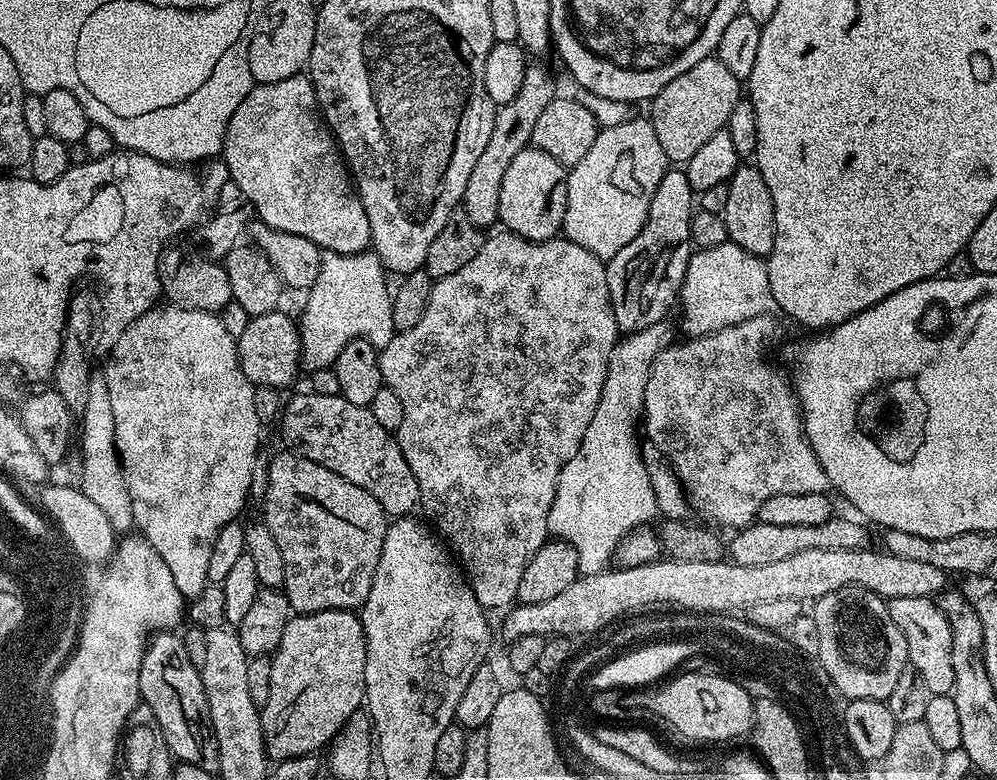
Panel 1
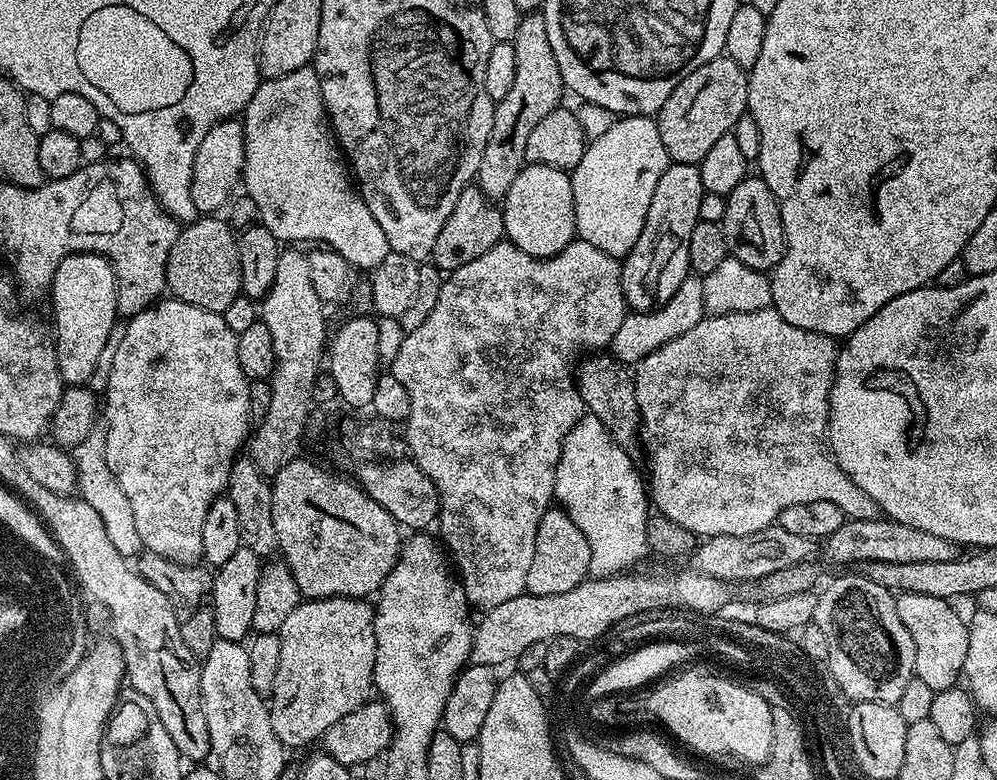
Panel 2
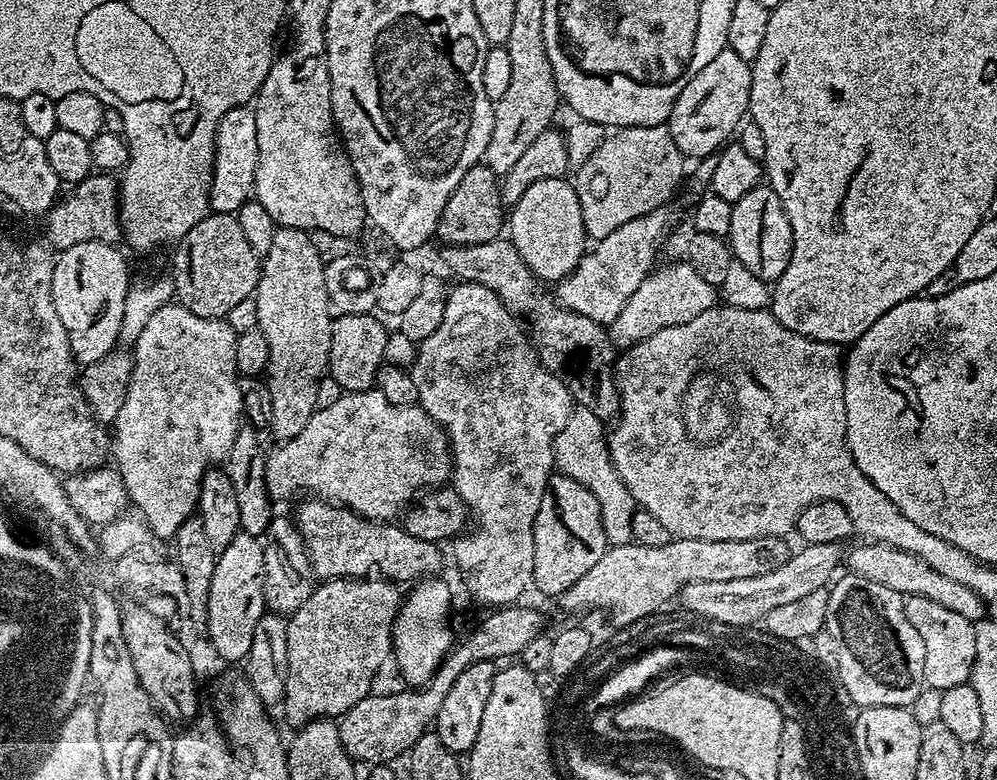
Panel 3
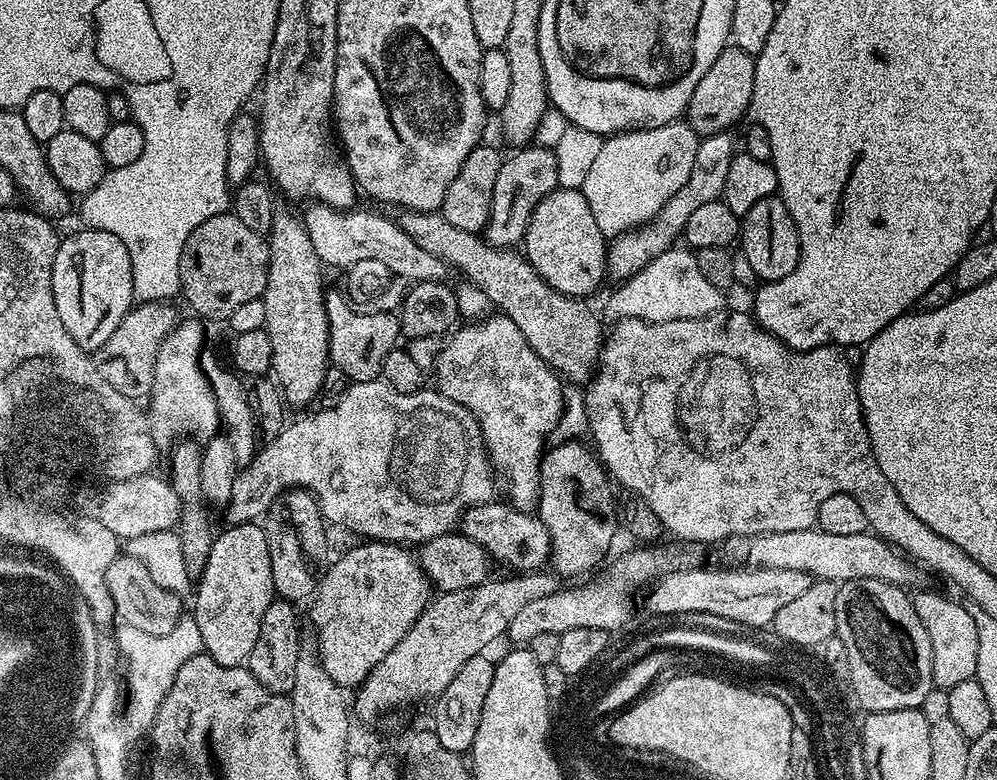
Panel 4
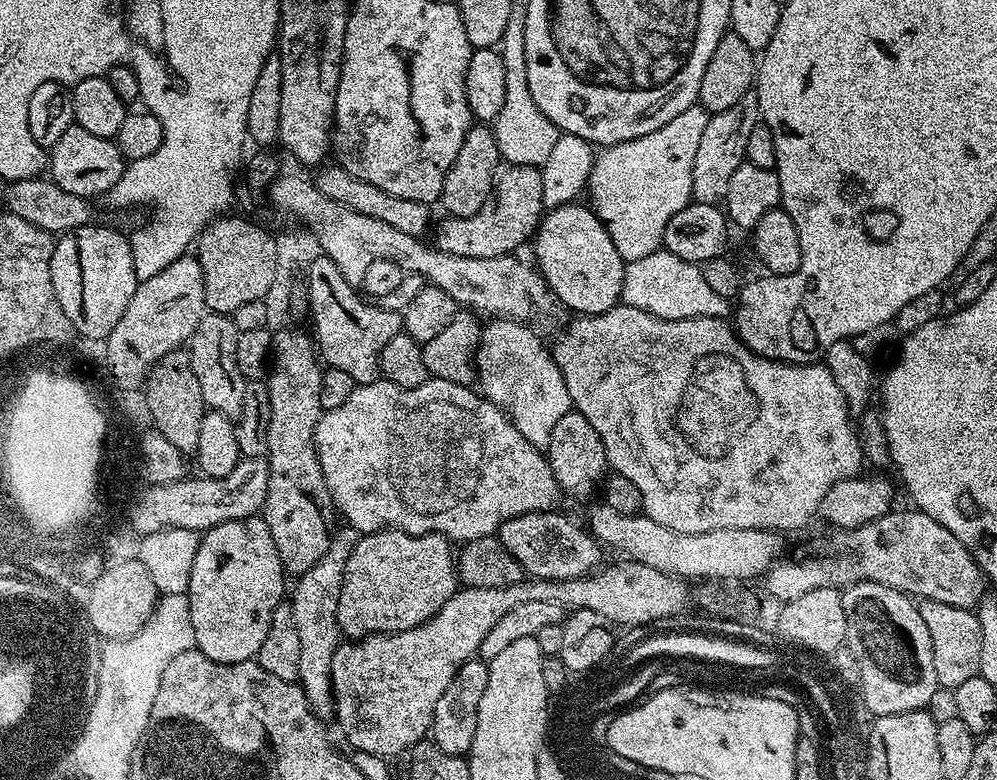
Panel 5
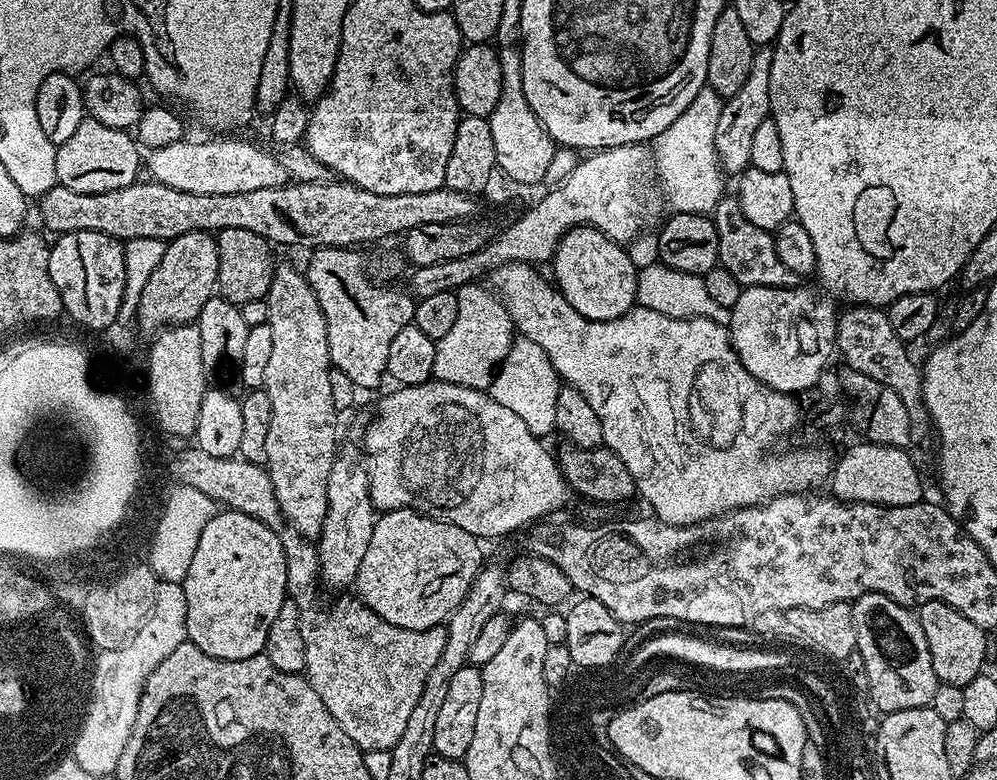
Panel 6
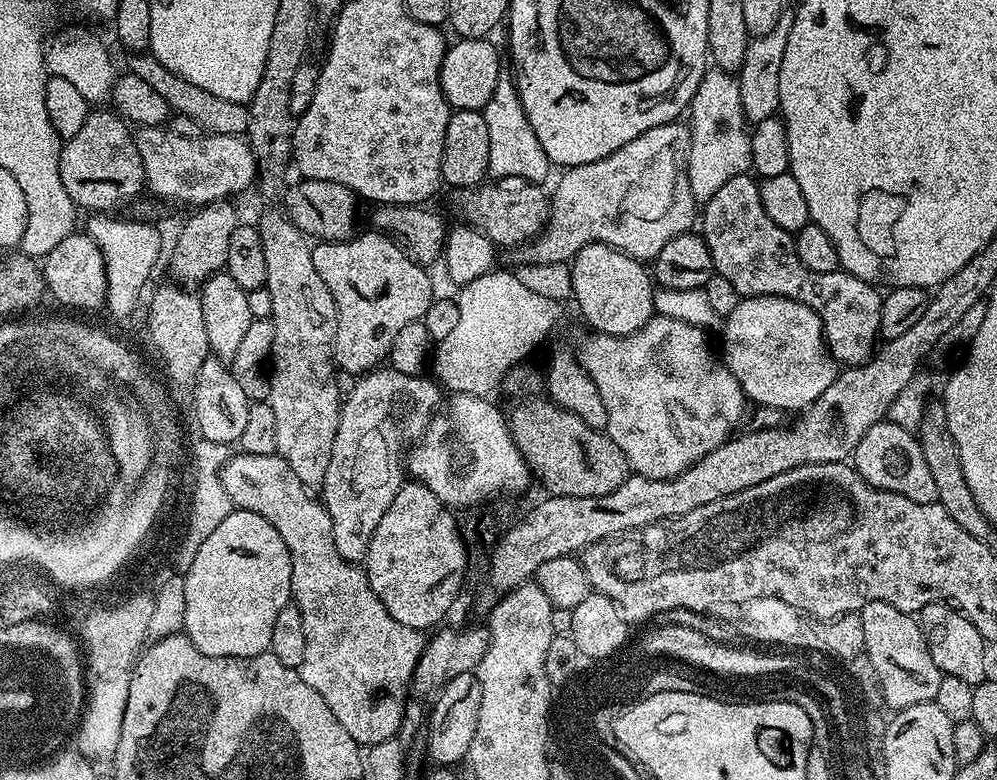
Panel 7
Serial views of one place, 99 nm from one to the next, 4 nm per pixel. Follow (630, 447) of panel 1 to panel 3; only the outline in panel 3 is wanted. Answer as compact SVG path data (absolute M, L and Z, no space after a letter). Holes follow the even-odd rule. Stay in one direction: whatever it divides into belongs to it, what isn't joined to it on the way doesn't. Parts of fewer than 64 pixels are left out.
M686 262L668 264L657 267L644 281L634 294L630 294L630 302L622 306L618 318L607 325L608 337L613 346L623 350L642 342L642 338L650 338L650 334L658 334L658 330L666 330L666 326L682 326L682 322L690 322L698 318L698 314L717 307L717 285L704 281ZM573 407L570 419L558 434L554 442L556 455L555 467L574 482L582 482L594 498L598 498L598 506L602 514L602 526L606 530L612 544L627 544L632 540L632 515L638 511L635 498L626 490L626 482L618 478L618 470L614 470L614 462L608 453L608 437L605 421L599 420L588 408Z

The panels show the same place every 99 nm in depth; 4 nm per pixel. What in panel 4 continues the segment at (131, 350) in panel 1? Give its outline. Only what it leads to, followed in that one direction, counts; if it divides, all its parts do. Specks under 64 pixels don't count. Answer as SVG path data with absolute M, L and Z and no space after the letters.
M181 319L176 329L158 346L152 375L152 391L147 401L148 412L146 408L146 420L157 442L176 442L181 438L199 438L207 442L222 428L218 402L214 402L214 390L210 390L210 382L200 365L200 353L206 348L205 325L199 319L191 319Z

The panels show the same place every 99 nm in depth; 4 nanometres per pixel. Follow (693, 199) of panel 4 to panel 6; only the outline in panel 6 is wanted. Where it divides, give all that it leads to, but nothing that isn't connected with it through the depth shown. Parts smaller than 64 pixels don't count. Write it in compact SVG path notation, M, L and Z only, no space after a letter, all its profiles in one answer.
M768 46L756 48L750 74L738 94L724 100L722 115L718 117L718 130L714 134L714 146L718 150L721 169L725 173L739 174L750 165L750 145L757 127L770 116L770 62L772 50Z

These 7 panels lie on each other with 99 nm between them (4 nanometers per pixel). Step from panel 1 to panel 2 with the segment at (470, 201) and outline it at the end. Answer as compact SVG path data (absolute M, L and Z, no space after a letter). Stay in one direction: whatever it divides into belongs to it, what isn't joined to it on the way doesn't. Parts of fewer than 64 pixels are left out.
M537 10L521 15L518 34L510 42L514 46L514 59L518 74L514 74L514 83L506 94L506 98L495 101L490 138L486 142L486 150L482 150L482 162L478 166L475 178L475 183L493 202L503 201L514 178L518 178L518 174L524 169L526 138L530 138L534 126L538 126L540 119L546 118L546 114L550 114L550 110L561 107L563 100L560 99L566 96L562 70L558 70L558 62L554 59L554 49L551 48L550 37L546 34L543 11Z

